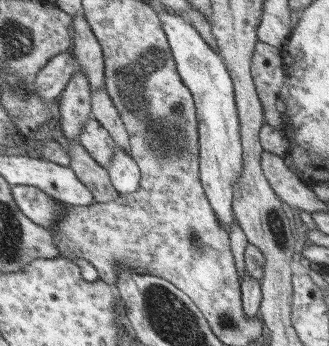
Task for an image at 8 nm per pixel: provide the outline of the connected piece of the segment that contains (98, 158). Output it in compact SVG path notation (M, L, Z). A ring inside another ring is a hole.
M92 117L85 121L85 127L79 135L79 144L98 166L105 170L108 168L108 162L114 156L115 144L109 133Z

